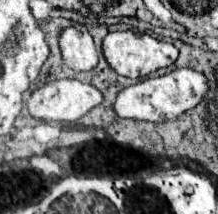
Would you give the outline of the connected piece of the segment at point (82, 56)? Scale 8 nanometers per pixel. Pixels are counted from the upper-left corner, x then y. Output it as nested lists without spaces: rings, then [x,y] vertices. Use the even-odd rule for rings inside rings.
[[[73,25],[69,29],[63,29],[59,45],[67,67],[75,71],[91,71],[97,65],[97,49],[85,25]]]

